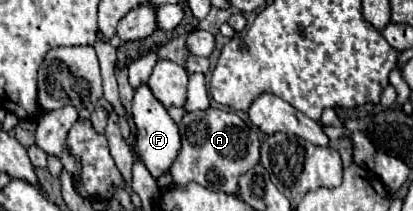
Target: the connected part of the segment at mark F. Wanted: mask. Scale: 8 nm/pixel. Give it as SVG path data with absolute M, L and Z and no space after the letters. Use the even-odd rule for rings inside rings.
M141 84L135 90L131 114L133 114L135 124L137 124L137 152L139 152L141 160L143 160L143 164L147 166L147 170L151 172L151 176L159 178L165 170L169 170L175 156L179 154L179 144L181 144L179 128L171 120L171 116L167 114L165 106L153 96L153 92L149 90L147 84Z

